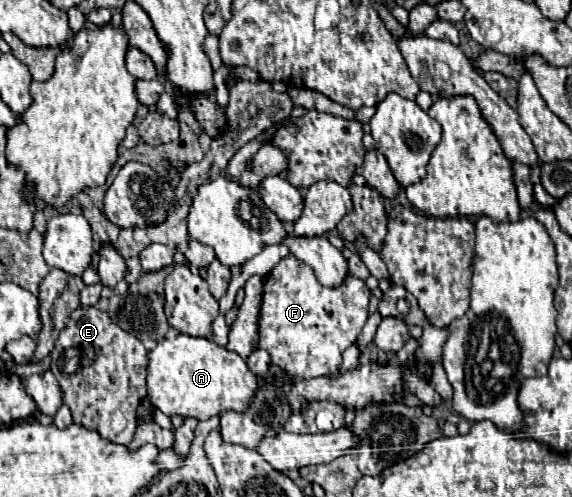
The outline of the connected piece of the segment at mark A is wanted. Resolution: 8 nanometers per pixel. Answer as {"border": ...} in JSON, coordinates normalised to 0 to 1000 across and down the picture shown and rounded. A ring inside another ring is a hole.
{"border":[[[294,674],[262,706],[259,730],[259,799],[273,823],[290,835],[339,839],[360,847],[392,827],[434,827],[444,795],[462,763],[448,759],[430,726],[395,698],[378,694],[357,678]]]}

